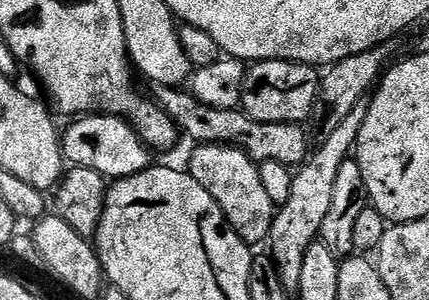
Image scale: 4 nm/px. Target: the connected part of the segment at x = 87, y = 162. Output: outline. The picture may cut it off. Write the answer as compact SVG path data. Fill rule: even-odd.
M90 113L73 120L70 128L61 132L62 154L75 167L96 169L107 180L132 177L151 166L151 148L138 136L136 129L120 115Z

